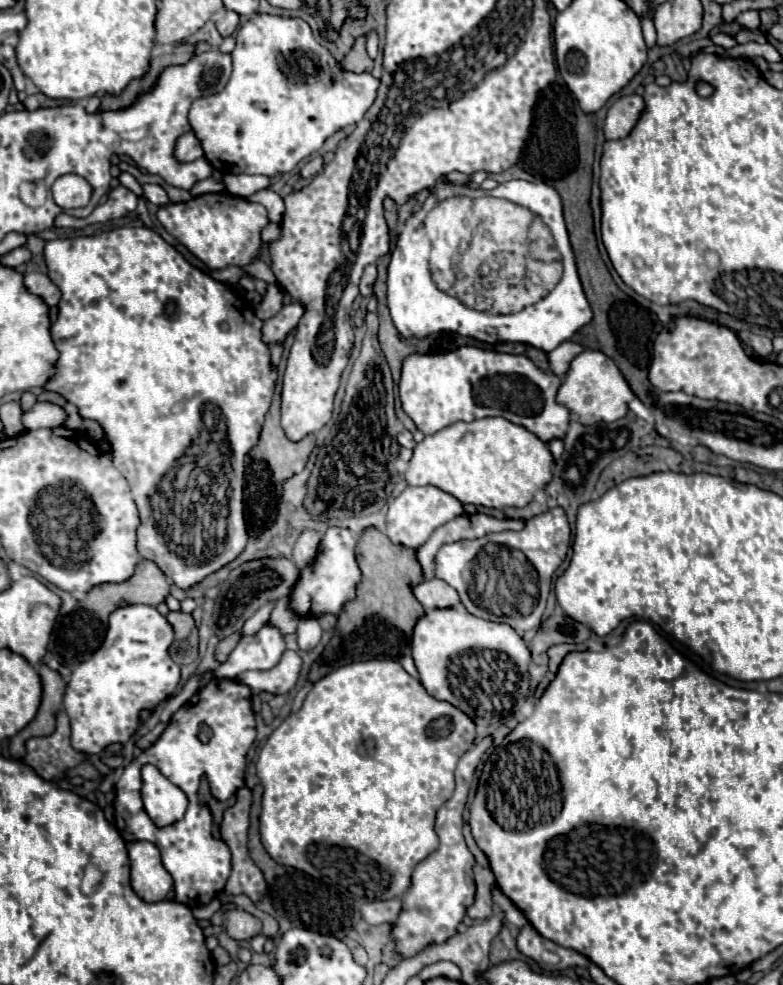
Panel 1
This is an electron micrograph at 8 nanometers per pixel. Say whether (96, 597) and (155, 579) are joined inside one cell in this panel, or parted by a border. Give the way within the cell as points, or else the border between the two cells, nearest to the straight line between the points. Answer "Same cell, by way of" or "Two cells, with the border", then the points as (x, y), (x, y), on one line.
Same cell, by way of (126, 590)

